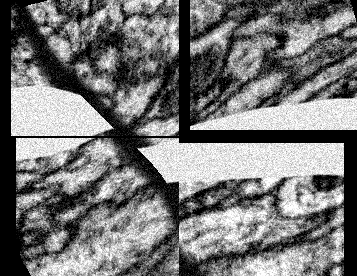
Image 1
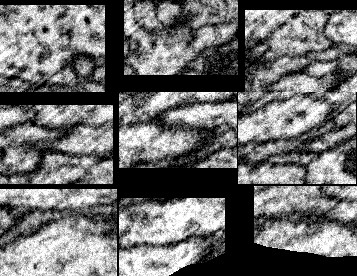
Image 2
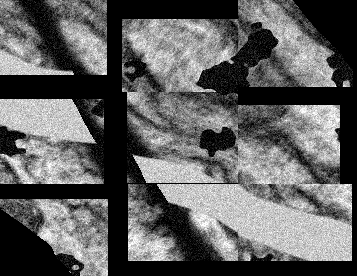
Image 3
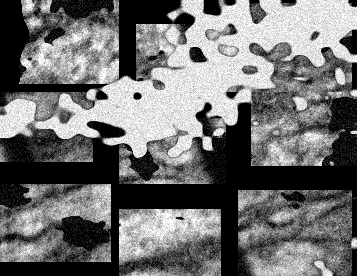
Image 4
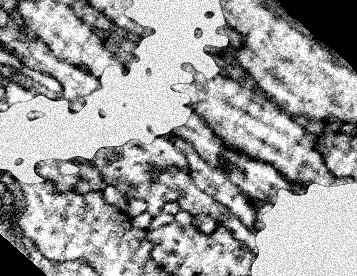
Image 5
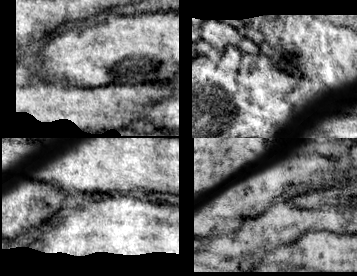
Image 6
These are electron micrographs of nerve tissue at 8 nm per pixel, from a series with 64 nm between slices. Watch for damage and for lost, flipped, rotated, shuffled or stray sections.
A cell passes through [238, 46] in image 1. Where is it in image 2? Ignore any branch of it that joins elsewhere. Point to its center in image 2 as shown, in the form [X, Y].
[294, 90]

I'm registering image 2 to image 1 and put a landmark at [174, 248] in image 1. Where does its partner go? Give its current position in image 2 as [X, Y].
[111, 206]

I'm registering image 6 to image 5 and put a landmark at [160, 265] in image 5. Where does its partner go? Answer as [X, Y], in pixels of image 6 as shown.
[307, 74]

